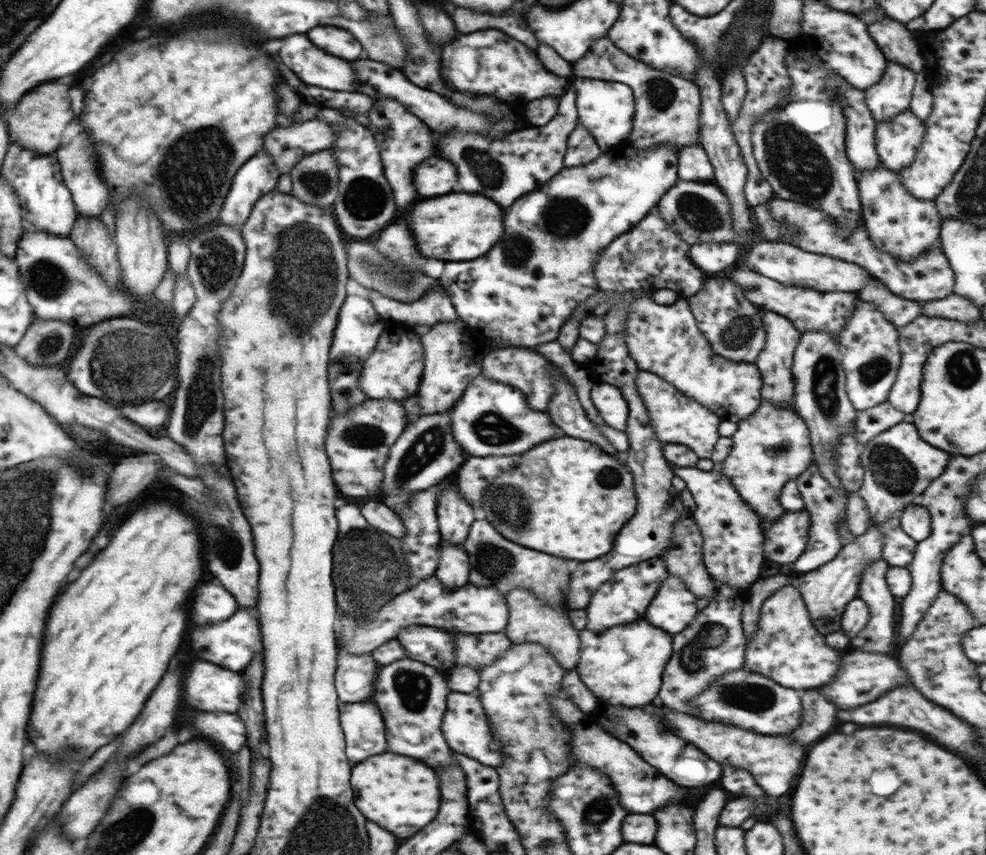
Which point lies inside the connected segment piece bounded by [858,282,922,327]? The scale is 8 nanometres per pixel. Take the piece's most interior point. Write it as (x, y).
(900, 311)

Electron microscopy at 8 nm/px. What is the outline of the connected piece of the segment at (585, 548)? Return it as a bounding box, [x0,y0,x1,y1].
[481,436,636,560]

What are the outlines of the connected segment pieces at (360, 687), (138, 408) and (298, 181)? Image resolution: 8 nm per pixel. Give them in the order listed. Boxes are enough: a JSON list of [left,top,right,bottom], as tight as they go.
[[335,638,380,704],[118,398,171,428],[290,149,338,210]]

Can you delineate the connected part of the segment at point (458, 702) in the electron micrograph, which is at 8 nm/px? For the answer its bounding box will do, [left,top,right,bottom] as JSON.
[441,692,504,769]

